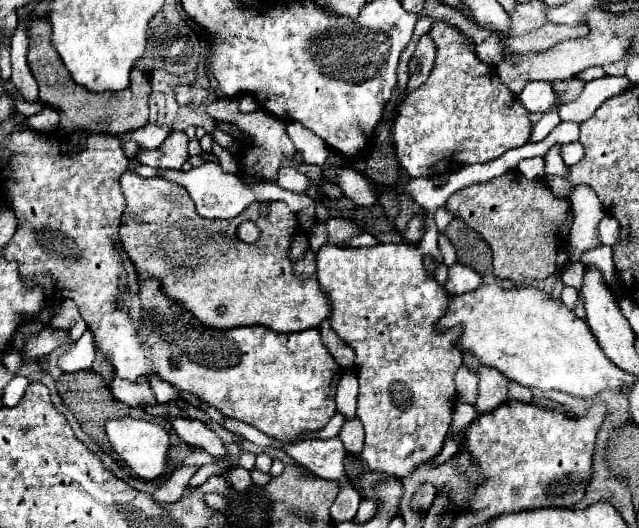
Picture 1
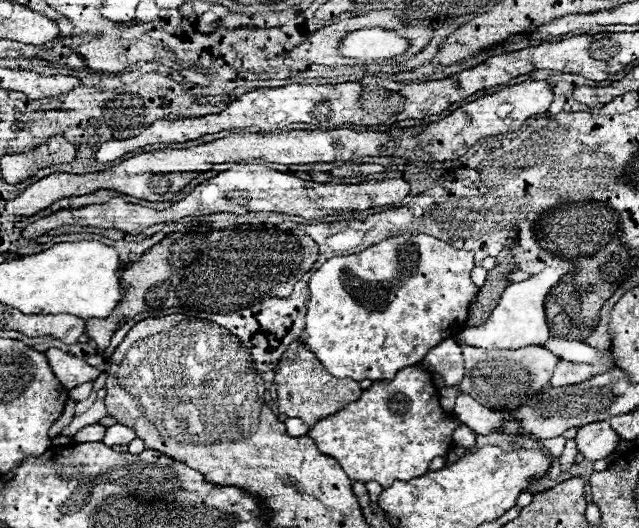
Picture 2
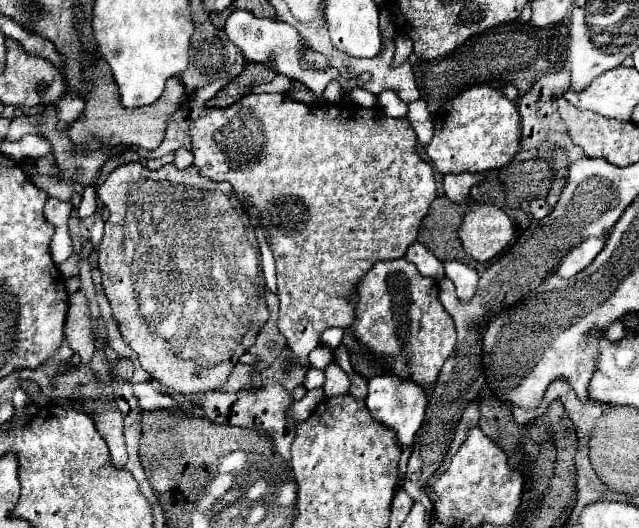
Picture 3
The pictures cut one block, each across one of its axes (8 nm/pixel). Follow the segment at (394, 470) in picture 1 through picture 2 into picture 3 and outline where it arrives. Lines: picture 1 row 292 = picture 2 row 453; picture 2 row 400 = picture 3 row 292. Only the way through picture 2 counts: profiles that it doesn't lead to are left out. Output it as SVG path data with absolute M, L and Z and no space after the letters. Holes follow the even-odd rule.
M406 258L380 260L356 284L356 298L352 298L352 302L356 318L350 330L356 340L368 348L372 356L382 360L384 370L428 390L438 380L442 364L456 346L454 320L440 304L438 282L422 276Z

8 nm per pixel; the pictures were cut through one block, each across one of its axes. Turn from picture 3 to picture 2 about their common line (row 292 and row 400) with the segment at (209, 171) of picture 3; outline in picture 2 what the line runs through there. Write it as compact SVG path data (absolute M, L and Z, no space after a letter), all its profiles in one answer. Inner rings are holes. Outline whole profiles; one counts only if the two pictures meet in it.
M294 342L288 346L284 358L280 360L274 376L278 384L278 408L288 418L302 418L310 428L320 422L322 418L336 414L342 410L348 402L354 402L360 398L362 390L356 380L340 380L326 372L326 368L316 360L316 356L302 344Z

